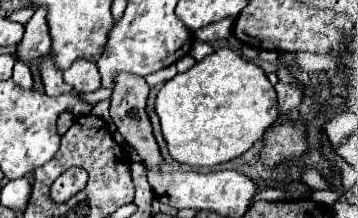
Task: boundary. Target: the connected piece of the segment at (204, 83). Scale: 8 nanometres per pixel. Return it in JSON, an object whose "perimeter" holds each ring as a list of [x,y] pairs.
{"perimeter":[[[217,49],[207,55],[203,61],[195,63],[189,71],[177,73],[171,81],[167,81],[155,99],[155,113],[161,121],[161,133],[165,137],[169,155],[185,165],[193,167],[213,167],[225,161],[231,161],[245,153],[255,141],[263,137],[263,131],[271,127],[277,117],[277,95],[267,75],[255,63],[245,61],[231,49]]]}

